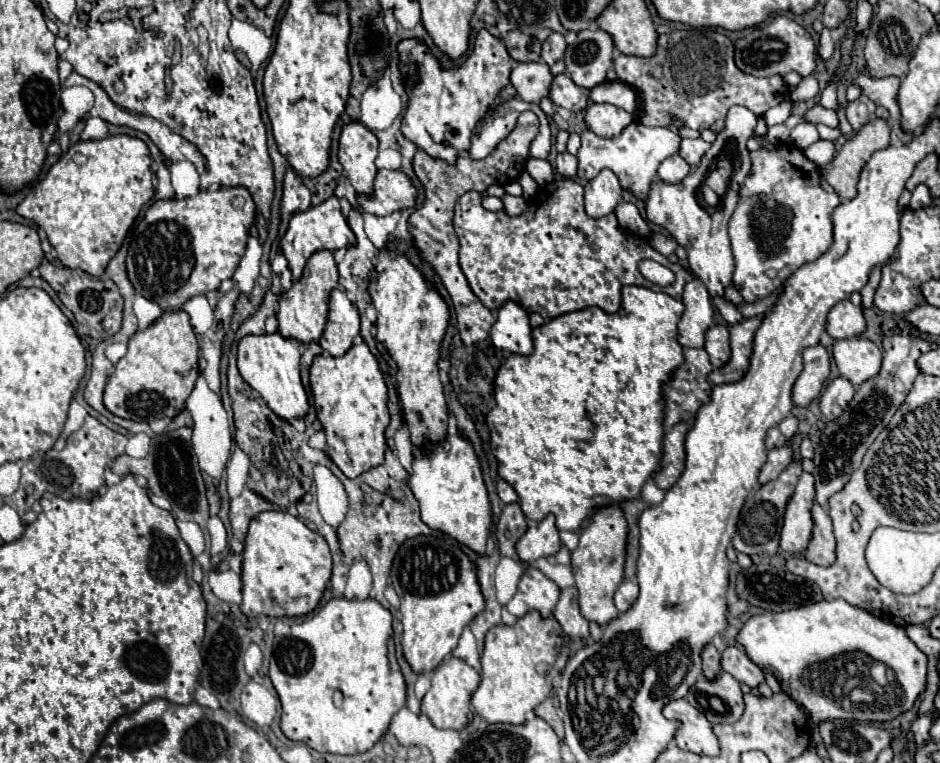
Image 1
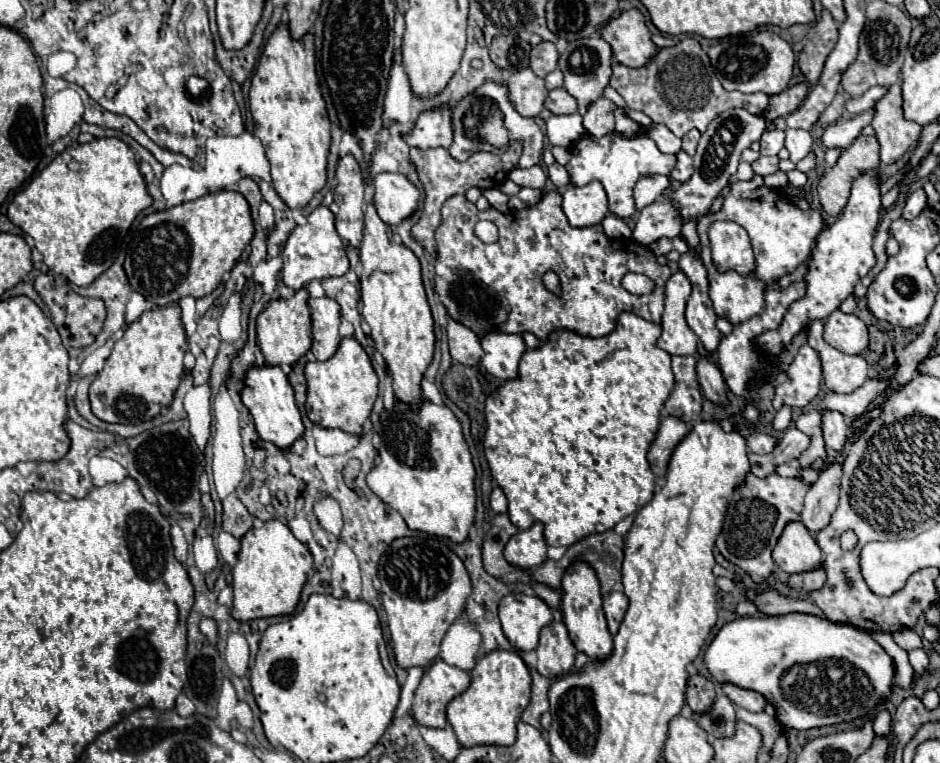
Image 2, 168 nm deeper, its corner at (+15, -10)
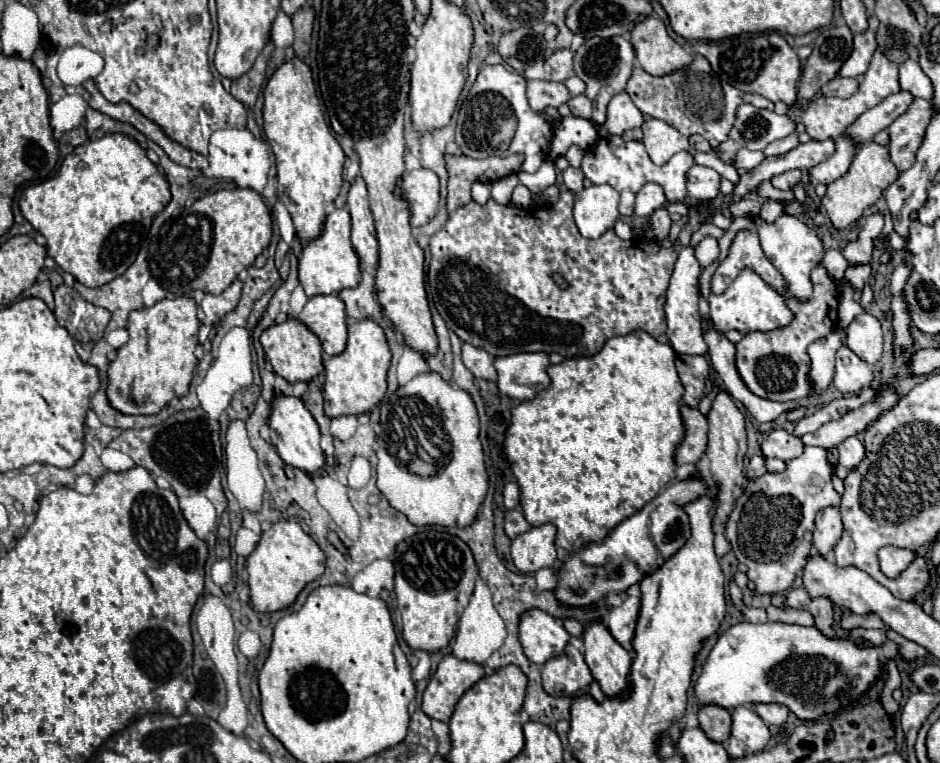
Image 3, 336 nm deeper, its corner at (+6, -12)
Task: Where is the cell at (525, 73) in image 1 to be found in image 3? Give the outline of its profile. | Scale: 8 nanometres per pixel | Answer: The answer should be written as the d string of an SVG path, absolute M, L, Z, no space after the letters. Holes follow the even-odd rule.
M528 81L528 101L534 111L544 111L546 107L560 107L568 103L570 93L564 83L550 81Z

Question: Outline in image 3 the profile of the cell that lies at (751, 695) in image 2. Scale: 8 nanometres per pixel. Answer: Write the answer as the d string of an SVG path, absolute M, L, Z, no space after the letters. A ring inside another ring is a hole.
M770 703L770 705L752 705L754 711L768 723L768 725L776 725L782 727L788 719L788 707L786 705L778 705L778 703Z

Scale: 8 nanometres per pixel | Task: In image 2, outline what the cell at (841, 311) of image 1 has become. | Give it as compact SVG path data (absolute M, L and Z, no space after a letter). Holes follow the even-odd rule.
M837 309L825 319L823 339L843 353L859 355L867 347L867 327L855 315L847 315Z

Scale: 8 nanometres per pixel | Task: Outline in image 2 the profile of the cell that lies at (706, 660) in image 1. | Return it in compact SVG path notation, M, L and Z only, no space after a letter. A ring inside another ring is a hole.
M693 673L689 677L687 705L691 707L691 711L695 711L695 713L707 711L715 697L717 697L717 689L715 689L715 683L709 677L703 677L701 673Z

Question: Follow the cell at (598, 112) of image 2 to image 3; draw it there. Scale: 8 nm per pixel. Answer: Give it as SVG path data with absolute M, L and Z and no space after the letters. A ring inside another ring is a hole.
M626 91L618 93L610 101L610 105L608 105L608 119L604 123L604 127L608 129L608 133L622 135L622 131L640 127L642 123L644 123L644 115L632 103L632 99L630 99L630 95Z

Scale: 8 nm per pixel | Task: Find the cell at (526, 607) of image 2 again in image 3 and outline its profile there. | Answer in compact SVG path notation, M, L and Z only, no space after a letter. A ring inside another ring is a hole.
M532 609L522 617L518 635L526 657L536 665L544 665L552 657L562 655L570 641L562 623L554 621L540 609Z

